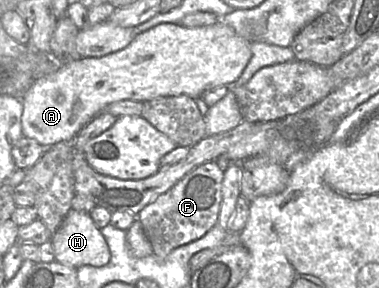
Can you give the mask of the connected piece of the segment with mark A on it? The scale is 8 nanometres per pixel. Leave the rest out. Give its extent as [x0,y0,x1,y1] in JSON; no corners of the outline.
[21,18,251,147]

